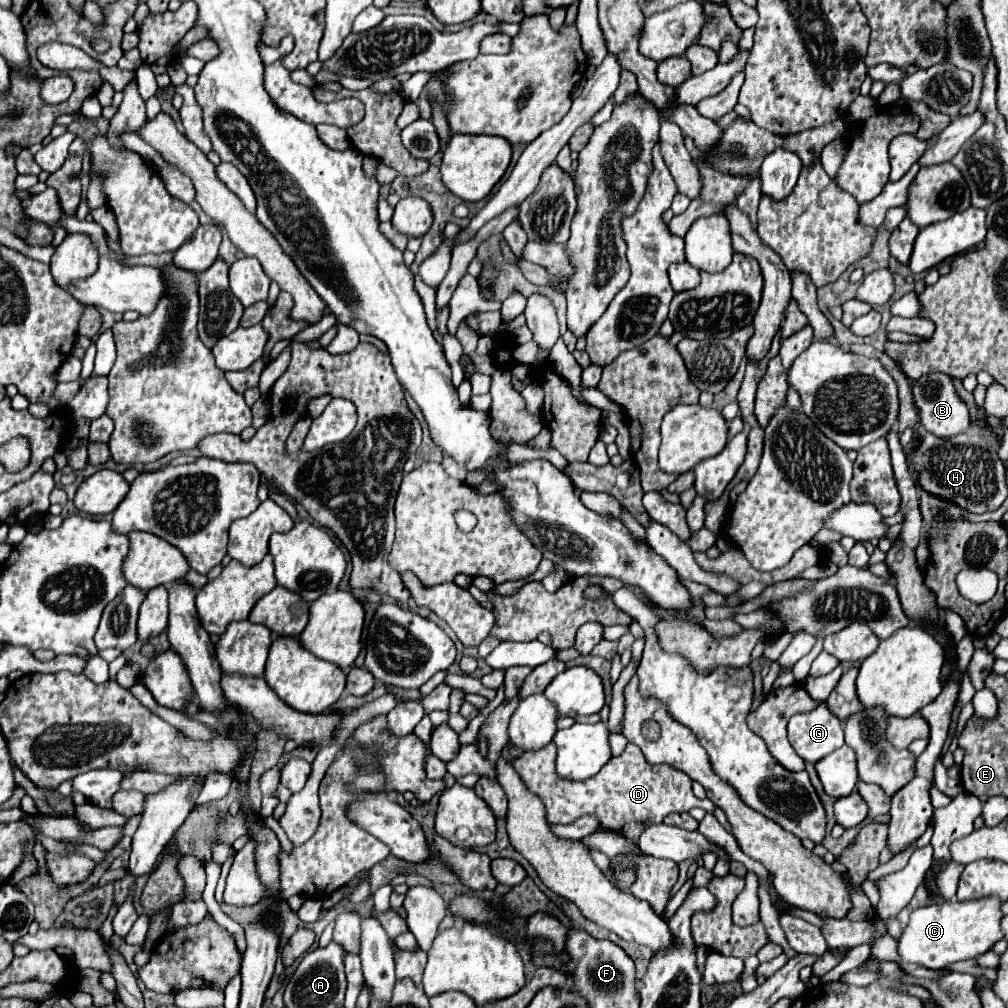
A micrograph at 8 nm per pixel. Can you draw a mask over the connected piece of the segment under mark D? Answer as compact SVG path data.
M627 743L619 757L611 757L603 769L587 781L559 781L555 777L555 745L547 745L535 753L523 753L511 767L519 773L525 787L535 793L543 805L549 823L567 825L583 815L595 815L601 829L619 833L629 845L635 845L647 825L657 825L669 813L683 813L701 807L713 814L717 805L709 799L697 799L691 791L691 779L671 765L651 765L637 745Z

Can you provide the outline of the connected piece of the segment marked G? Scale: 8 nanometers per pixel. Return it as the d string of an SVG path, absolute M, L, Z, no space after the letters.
M825 703L811 713L793 715L787 729L791 747L809 763L817 763L843 745L843 727Z

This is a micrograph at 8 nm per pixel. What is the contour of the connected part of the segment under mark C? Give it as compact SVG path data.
M985 897L983 901L945 901L941 905L925 905L911 913L909 923L897 939L897 953L905 963L917 963L927 969L943 969L955 961L975 959L991 949L1001 933L1001 901Z

